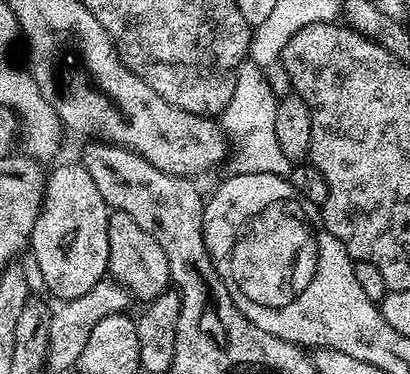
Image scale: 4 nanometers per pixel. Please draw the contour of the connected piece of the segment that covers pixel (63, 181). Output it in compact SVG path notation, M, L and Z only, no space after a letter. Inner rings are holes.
M79 162L64 163L47 176L44 202L32 230L30 252L40 266L40 275L48 287L67 301L90 293L108 270L108 202L98 193L94 177Z

